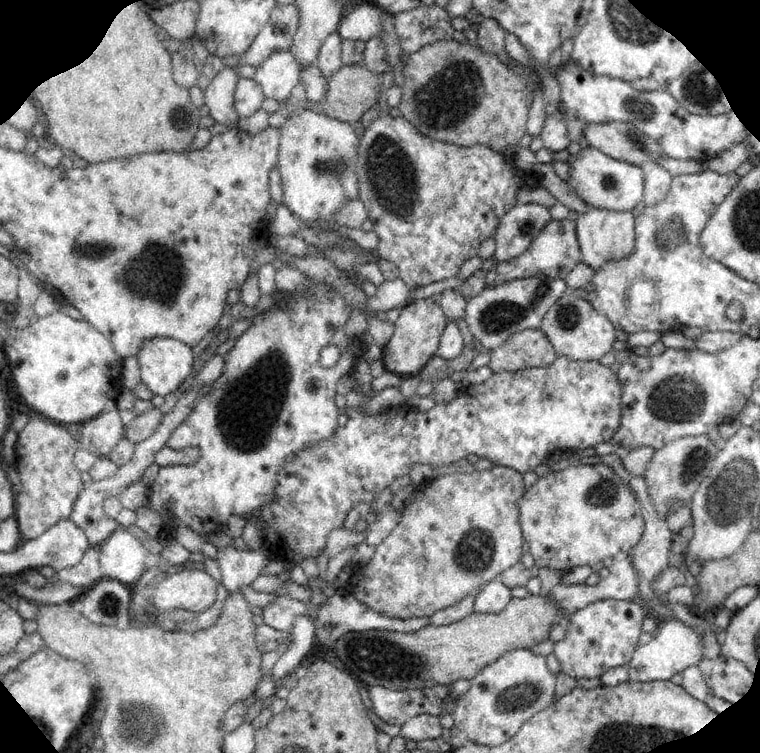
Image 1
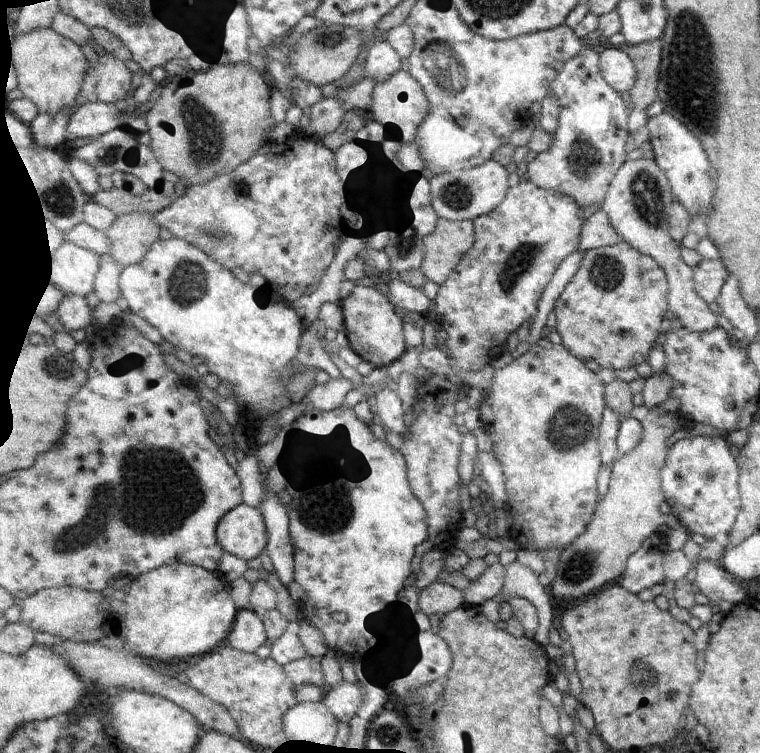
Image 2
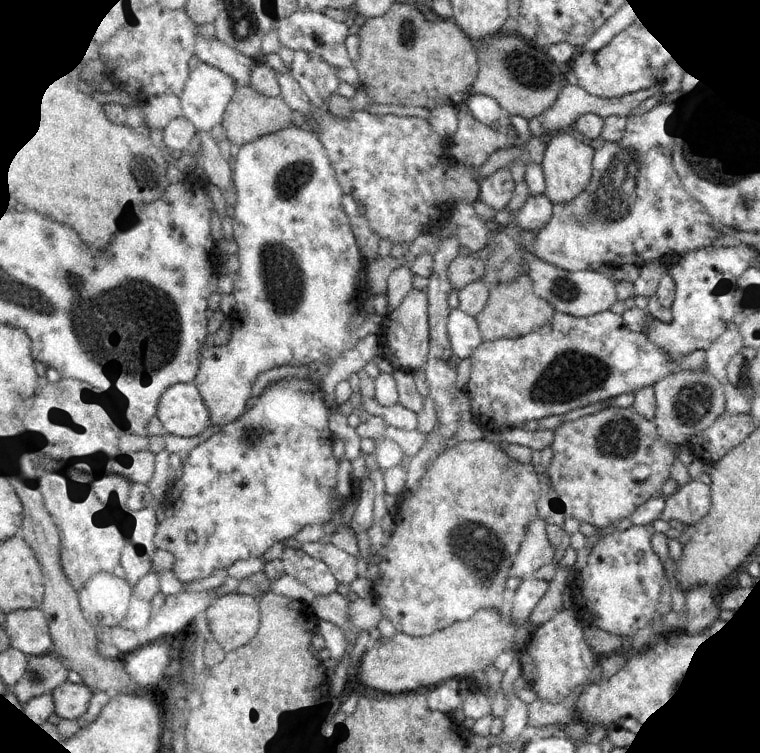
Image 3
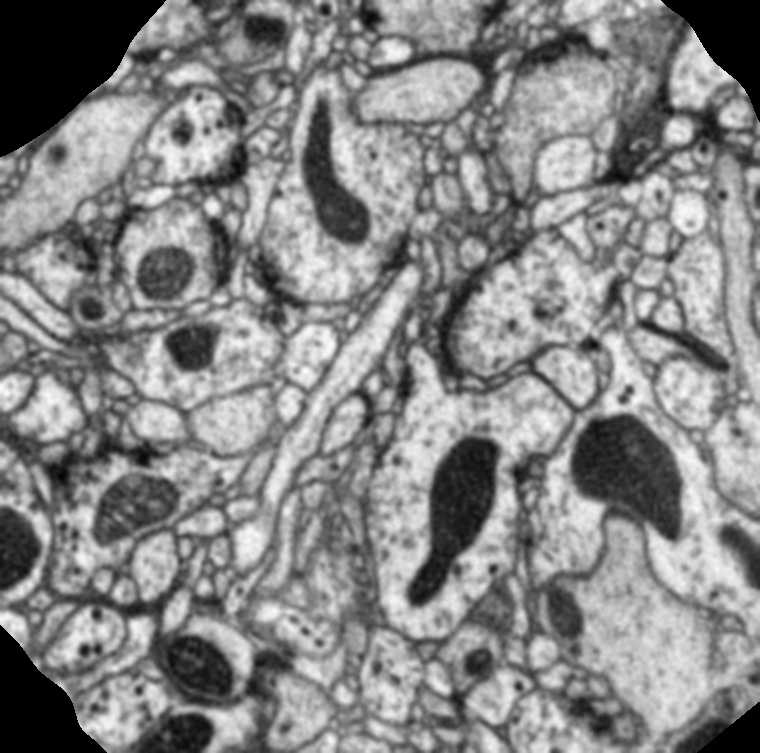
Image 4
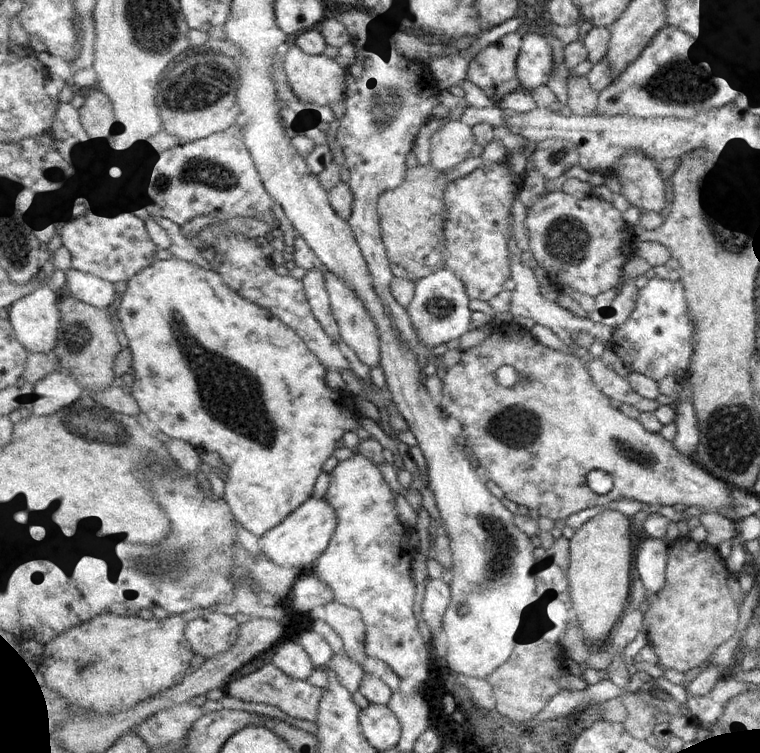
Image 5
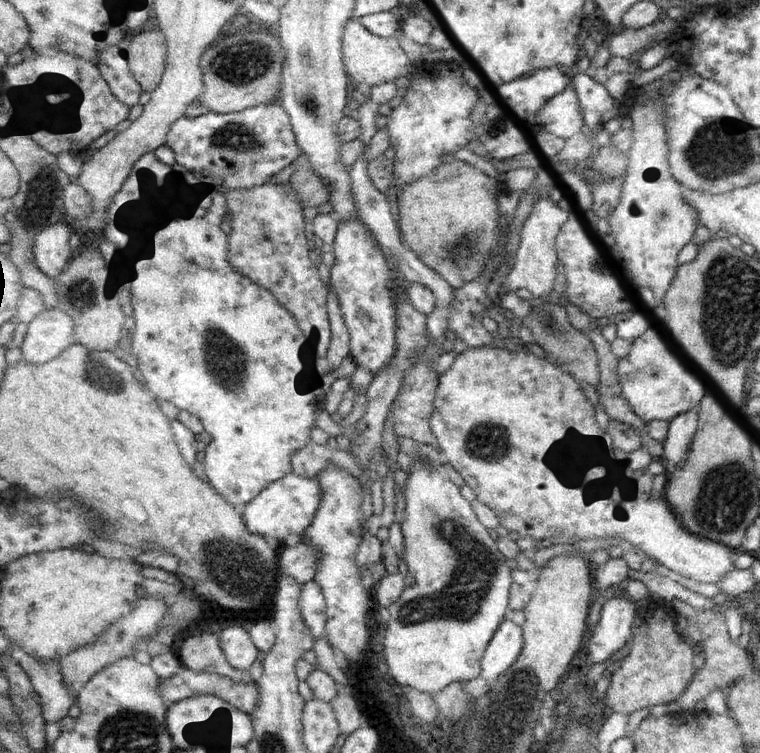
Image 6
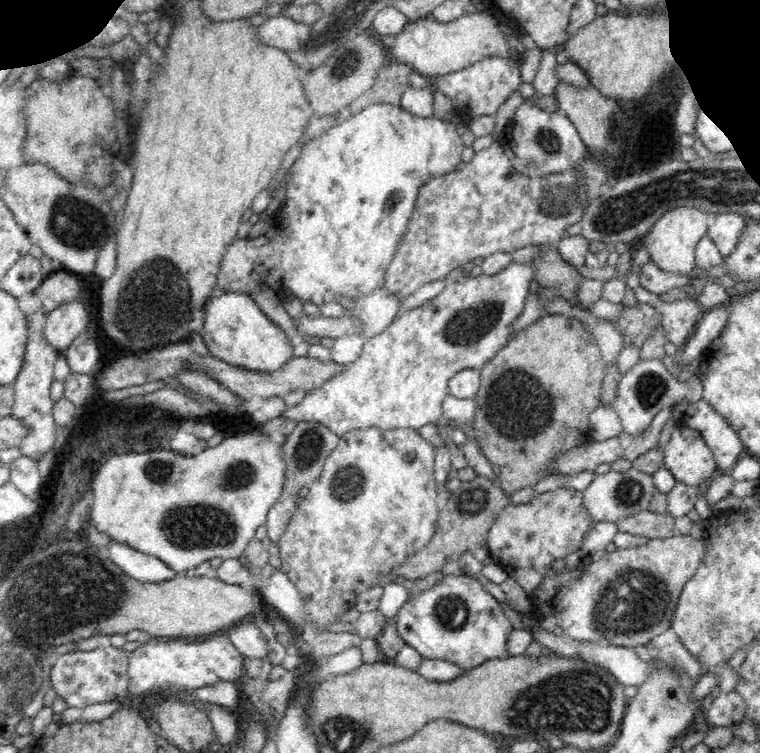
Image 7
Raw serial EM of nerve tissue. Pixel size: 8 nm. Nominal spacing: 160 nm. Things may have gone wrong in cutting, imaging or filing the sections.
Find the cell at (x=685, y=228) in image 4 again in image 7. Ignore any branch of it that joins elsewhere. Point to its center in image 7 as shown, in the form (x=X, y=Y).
(x=7, y=433)

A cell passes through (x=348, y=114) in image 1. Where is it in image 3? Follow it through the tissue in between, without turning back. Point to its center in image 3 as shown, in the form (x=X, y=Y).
(x=250, y=117)

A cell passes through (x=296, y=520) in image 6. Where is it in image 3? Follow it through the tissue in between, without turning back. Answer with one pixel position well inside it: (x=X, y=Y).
(x=182, y=411)

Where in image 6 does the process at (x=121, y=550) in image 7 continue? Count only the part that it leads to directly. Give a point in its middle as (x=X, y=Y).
(x=507, y=646)

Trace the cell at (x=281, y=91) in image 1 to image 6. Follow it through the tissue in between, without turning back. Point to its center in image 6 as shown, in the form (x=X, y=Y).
(x=53, y=254)

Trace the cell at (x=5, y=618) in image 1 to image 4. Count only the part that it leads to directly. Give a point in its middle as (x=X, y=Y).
(x=736, y=112)

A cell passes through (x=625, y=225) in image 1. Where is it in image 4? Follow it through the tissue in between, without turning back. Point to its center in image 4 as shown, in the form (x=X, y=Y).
(x=155, y=563)

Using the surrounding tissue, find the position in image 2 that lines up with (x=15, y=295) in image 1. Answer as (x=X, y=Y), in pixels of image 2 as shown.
(x=87, y=609)

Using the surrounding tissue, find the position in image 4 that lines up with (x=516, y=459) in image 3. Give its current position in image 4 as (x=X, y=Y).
(x=263, y=270)

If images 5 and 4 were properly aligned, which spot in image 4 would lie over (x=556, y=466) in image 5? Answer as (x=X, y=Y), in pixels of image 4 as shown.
(x=374, y=179)

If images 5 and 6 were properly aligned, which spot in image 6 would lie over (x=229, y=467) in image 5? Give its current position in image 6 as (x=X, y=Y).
(x=218, y=436)

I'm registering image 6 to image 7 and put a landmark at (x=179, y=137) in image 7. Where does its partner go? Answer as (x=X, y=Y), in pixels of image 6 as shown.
(x=90, y=487)

